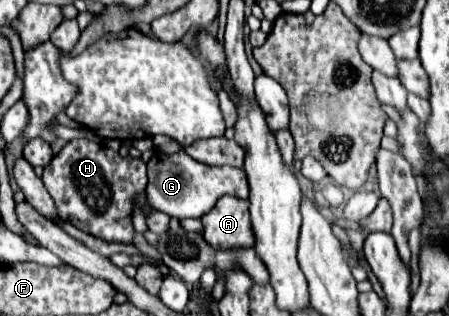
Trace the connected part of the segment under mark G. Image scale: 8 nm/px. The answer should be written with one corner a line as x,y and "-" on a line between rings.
157,150
147,162
147,170
149,170
149,184
147,184
149,204
155,210
161,210
177,220
201,218
213,208
217,198
225,194
231,194
237,198
249,196
249,184
247,184
245,170
233,168
233,166
207,166
207,164
195,162
185,152
167,156

